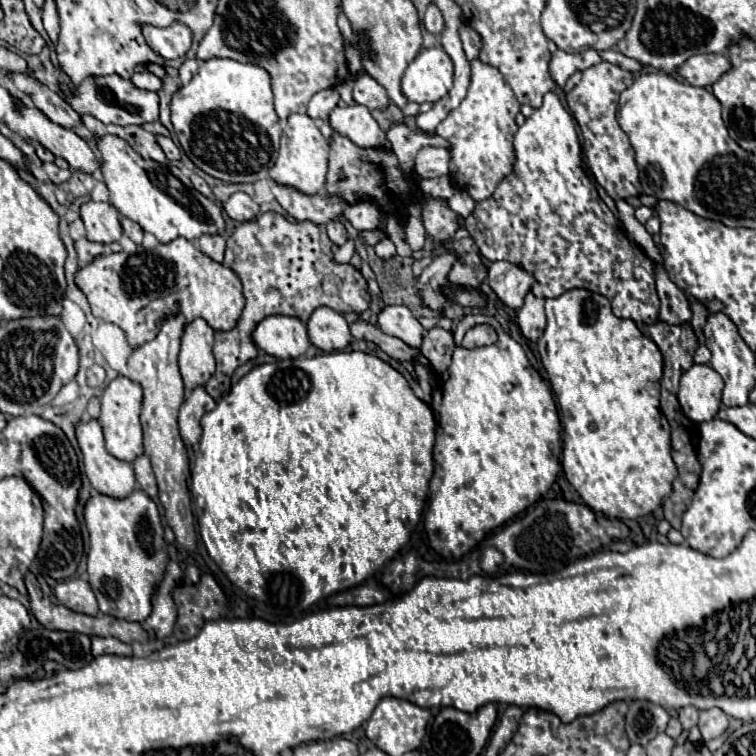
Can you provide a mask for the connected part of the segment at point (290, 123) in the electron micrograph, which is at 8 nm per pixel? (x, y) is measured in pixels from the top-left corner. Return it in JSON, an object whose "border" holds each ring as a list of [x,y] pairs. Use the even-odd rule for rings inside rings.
{"border":[[[291,114],[281,134],[281,148],[271,168],[271,178],[279,184],[293,186],[305,194],[317,194],[325,188],[327,158],[329,158],[329,146],[323,134],[319,132],[315,120],[311,120],[307,114]]]}

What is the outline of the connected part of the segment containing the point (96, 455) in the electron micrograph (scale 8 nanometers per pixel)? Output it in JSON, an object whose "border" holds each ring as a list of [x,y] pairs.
{"border":[[[91,418],[89,422],[77,422],[75,436],[83,454],[85,474],[91,486],[101,494],[125,498],[137,484],[133,464],[117,460],[105,450],[99,420]]]}

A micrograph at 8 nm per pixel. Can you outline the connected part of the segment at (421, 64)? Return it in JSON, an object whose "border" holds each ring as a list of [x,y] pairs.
{"border":[[[423,48],[417,58],[407,66],[401,78],[401,92],[409,102],[437,102],[453,86],[453,62],[443,48]]]}

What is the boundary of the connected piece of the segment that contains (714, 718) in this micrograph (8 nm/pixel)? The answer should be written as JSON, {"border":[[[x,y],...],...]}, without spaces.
{"border":[[[709,708],[699,712],[699,730],[703,736],[703,742],[709,742],[717,736],[721,736],[727,730],[727,714],[721,708]]]}

